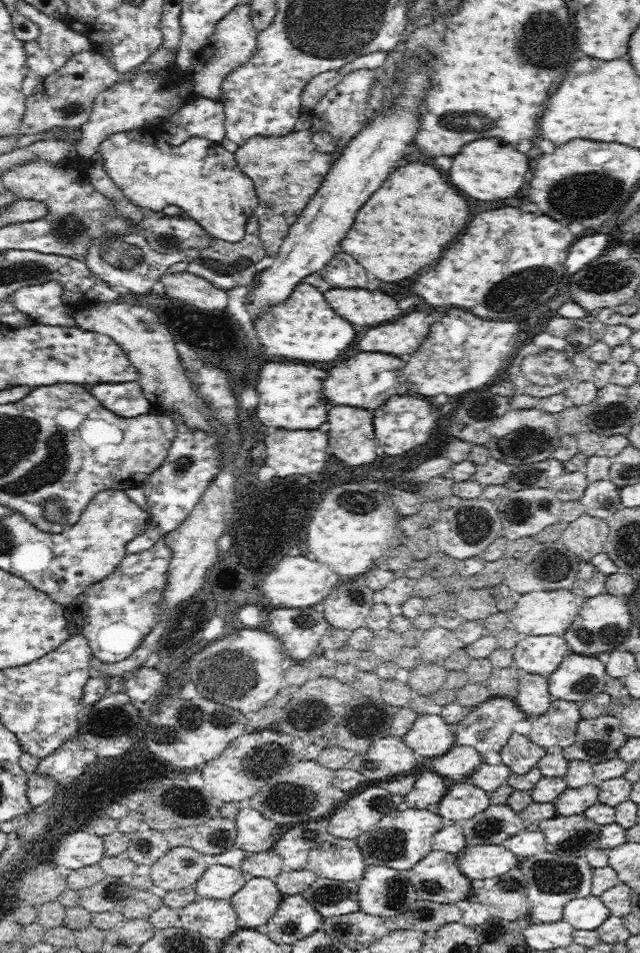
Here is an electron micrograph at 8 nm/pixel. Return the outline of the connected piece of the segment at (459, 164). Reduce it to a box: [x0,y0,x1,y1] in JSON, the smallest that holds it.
[450,138,528,202]

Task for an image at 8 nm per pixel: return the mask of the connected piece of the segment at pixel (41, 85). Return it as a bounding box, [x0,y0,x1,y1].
[18,49,121,136]

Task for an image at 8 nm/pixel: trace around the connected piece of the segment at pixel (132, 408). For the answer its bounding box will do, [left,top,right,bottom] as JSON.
[91,381,150,418]

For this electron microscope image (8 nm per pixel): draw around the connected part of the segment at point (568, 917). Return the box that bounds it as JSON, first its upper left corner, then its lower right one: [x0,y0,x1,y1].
[563,894,609,930]

